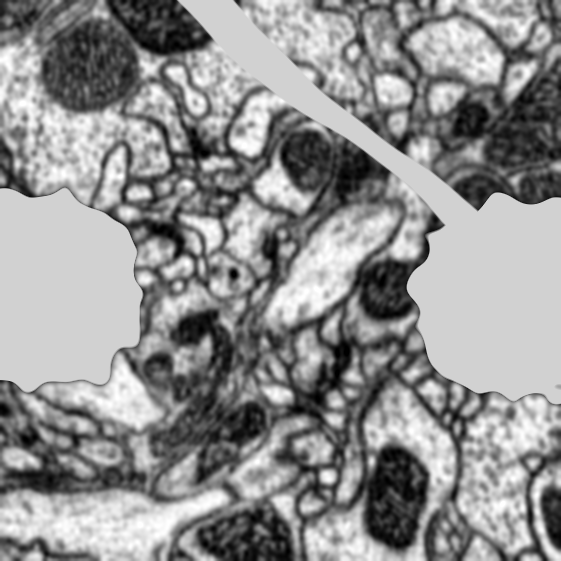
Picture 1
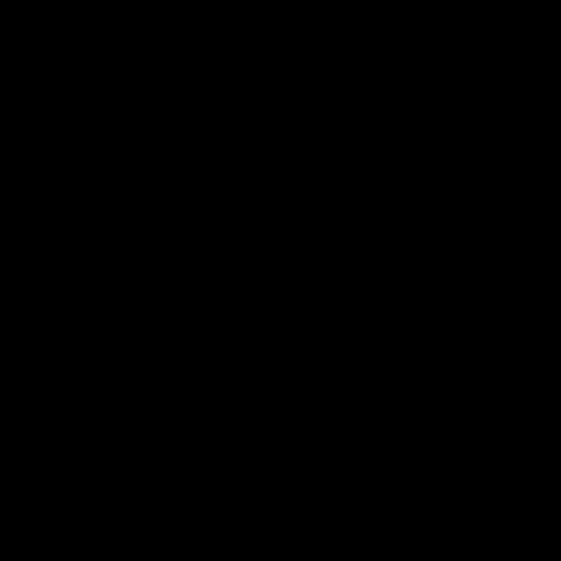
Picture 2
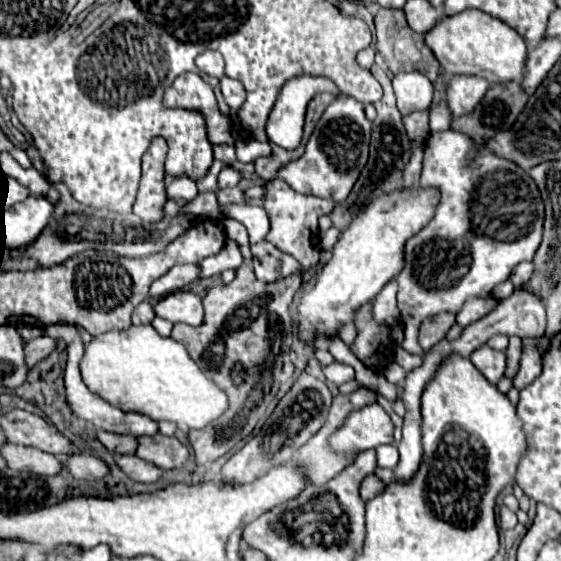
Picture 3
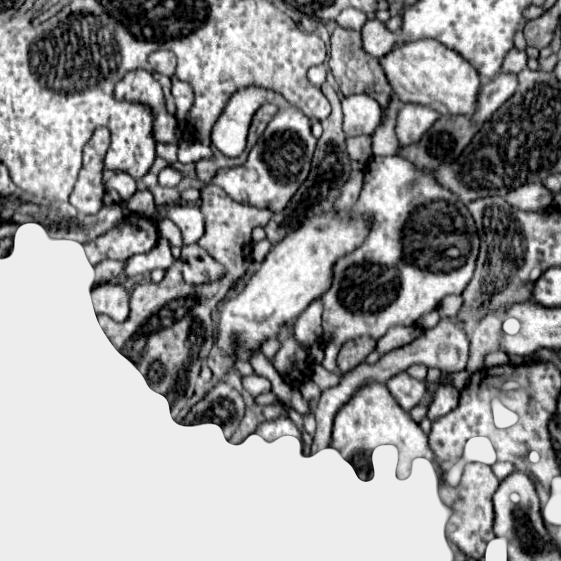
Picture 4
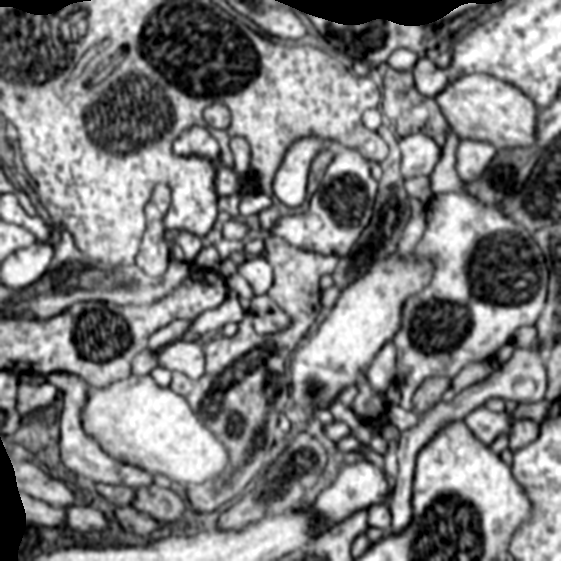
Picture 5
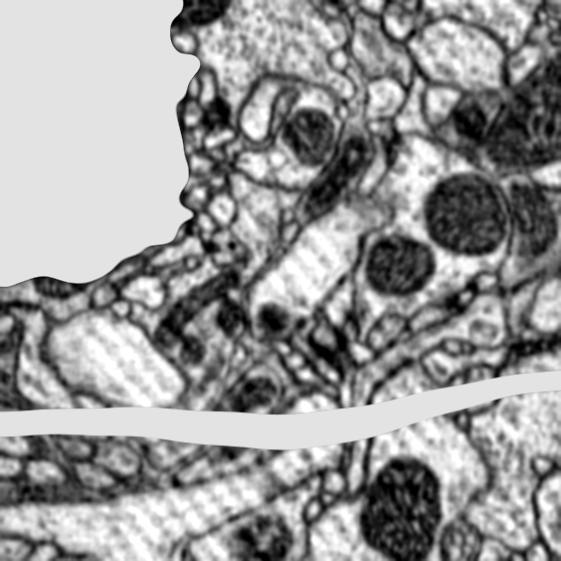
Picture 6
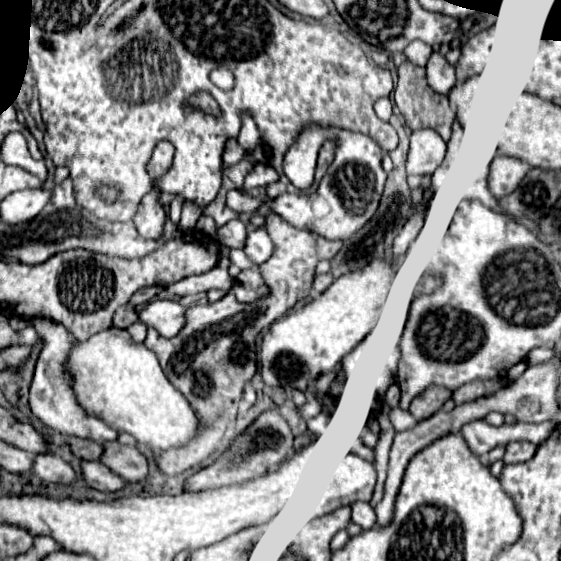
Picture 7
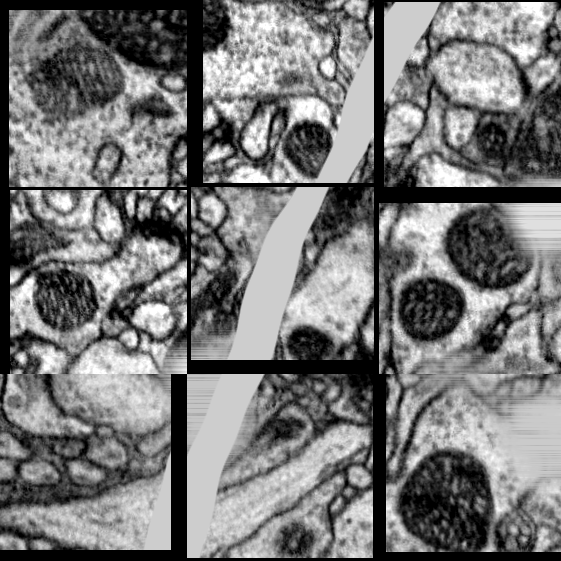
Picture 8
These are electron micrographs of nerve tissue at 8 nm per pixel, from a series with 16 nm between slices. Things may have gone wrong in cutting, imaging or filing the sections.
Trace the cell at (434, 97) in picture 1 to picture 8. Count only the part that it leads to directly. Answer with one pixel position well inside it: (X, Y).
(461, 125)

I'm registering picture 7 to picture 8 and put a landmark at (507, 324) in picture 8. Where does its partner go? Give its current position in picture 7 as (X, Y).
(527, 366)

